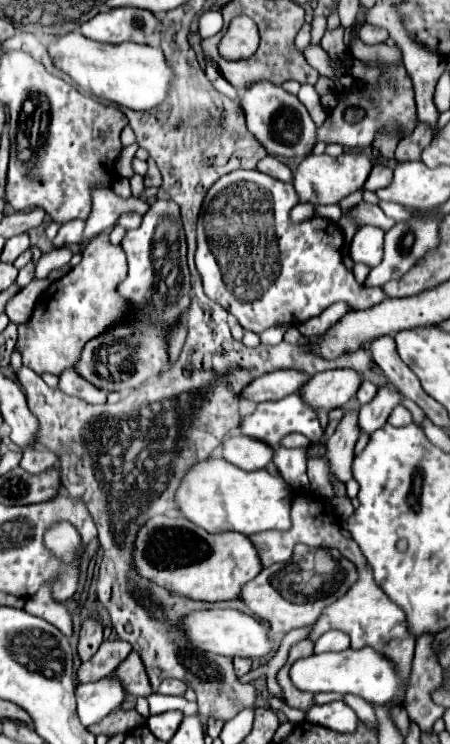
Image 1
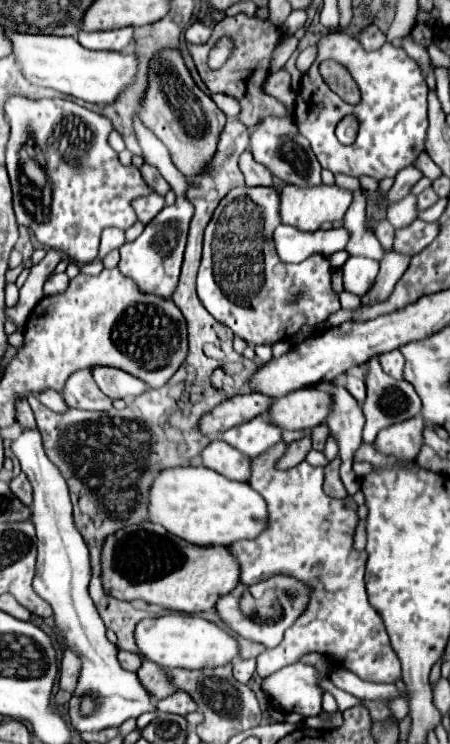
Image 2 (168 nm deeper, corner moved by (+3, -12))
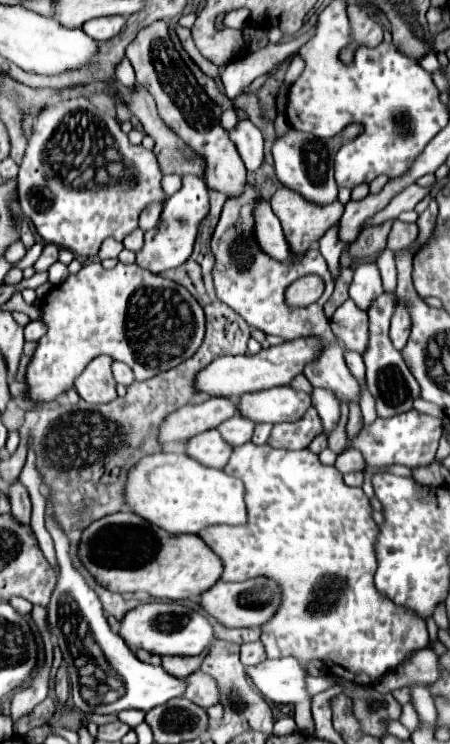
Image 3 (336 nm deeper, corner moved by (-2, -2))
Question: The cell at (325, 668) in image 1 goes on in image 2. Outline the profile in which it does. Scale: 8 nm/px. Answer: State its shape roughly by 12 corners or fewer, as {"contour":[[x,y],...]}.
{"contour":[[291,664],[263,680],[283,712],[319,716],[325,678]]}

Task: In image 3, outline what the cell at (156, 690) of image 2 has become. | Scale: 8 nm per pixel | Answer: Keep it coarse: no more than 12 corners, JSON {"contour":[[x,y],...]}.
{"contour":[[210,648],[198,656],[164,656],[162,666],[186,678],[200,668]]}

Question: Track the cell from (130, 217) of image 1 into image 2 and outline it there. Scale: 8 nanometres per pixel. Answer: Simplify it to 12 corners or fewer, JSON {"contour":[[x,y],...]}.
{"contour":[[105,228],[101,234],[99,256],[125,244],[121,228]]}

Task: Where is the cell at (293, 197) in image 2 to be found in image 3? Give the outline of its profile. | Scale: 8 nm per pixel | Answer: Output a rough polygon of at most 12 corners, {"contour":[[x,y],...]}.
{"contour":[[292,190],[270,204],[296,258],[336,226],[344,206],[316,206]]}

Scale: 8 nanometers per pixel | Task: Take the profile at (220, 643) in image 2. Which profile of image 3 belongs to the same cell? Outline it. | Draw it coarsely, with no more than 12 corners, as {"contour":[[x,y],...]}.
{"contour":[[176,602],[128,610],[118,634],[132,650],[196,656],[208,618]]}

